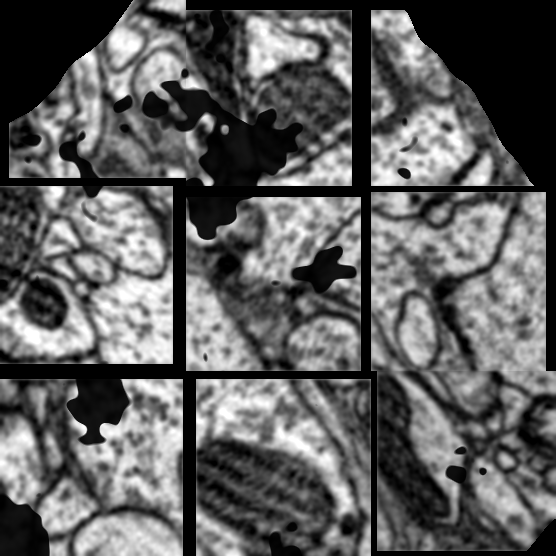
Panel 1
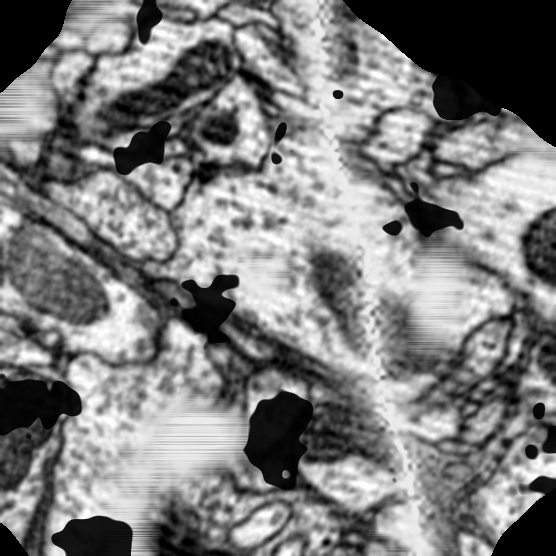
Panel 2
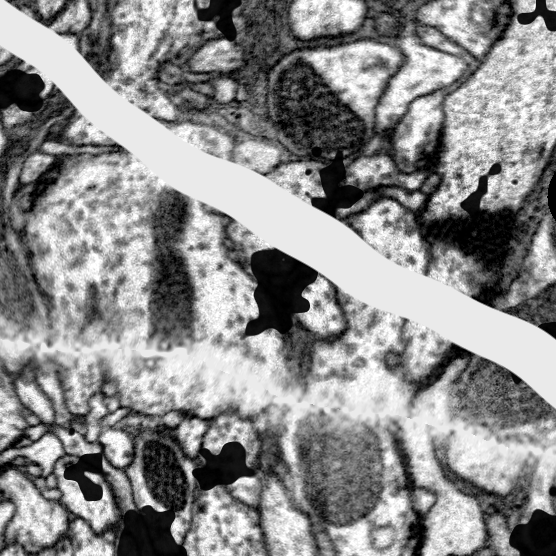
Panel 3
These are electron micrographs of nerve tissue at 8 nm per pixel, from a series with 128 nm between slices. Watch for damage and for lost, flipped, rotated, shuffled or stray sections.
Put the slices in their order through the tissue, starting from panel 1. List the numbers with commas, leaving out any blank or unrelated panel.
1, 2, 3

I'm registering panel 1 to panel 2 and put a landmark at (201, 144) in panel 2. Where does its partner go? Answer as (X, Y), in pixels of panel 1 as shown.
(58, 288)

